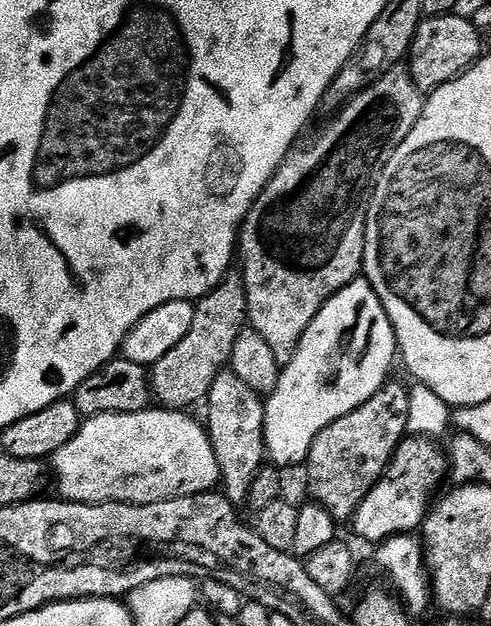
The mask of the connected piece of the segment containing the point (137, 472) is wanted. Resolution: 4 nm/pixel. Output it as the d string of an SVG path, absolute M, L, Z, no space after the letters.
M150 408L140 410L134 414L104 414L94 418L86 418L82 421L79 432L59 452L55 452L51 459L51 474L57 477L57 490L62 499L66 502L82 502L83 504L103 504L104 502L126 502L127 504L155 504L163 500L175 500L176 498L190 498L196 494L208 494L221 481L219 472L219 460L215 458L215 448L211 446L209 431L204 425L201 426L193 418L188 418L188 413L179 410L167 410L164 408Z

